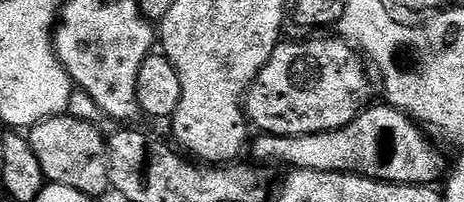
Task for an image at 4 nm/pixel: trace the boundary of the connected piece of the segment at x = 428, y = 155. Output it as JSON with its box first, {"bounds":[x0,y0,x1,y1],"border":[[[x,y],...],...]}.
{"bounds":[252,103,447,186],"border":[[[384,103],[375,105],[366,107],[354,121],[347,123],[347,127],[330,133],[302,137],[280,137],[261,133],[254,141],[252,138],[252,160],[261,167],[289,165],[290,170],[356,173],[358,177],[369,177],[372,181],[389,181],[392,185],[432,186],[440,182],[447,169],[447,161],[441,158],[442,150],[407,114],[400,113],[398,109],[392,109]]]}

